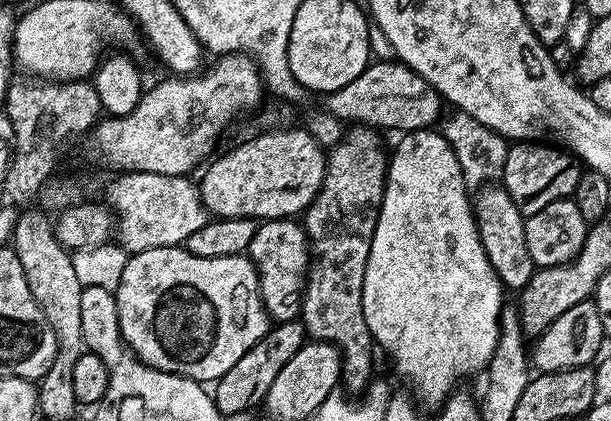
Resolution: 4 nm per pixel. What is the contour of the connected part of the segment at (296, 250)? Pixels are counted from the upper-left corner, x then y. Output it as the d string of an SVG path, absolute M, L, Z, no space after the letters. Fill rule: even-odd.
M279 217L276 221L261 220L254 231L254 239L250 239L247 256L260 280L260 298L266 307L269 318L273 322L294 321L299 318L300 308L304 302L304 283L308 280L310 264L310 242L303 224L299 220Z

